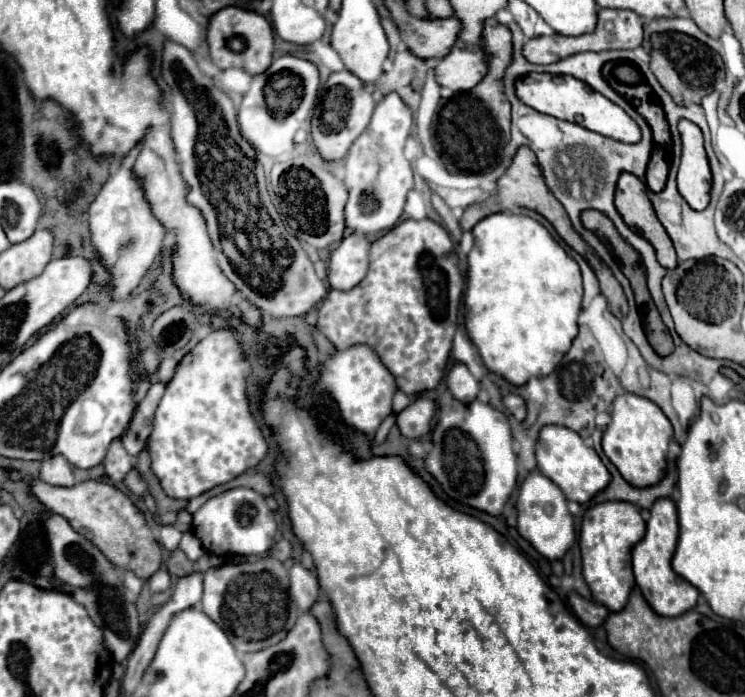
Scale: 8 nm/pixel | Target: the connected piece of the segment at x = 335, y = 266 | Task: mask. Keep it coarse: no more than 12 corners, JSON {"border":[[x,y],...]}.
{"border":[[343,238],[329,258],[329,284],[355,288],[367,274],[369,242]]}

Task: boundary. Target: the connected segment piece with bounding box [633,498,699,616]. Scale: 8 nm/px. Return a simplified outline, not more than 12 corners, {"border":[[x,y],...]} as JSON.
{"border":[[659,498],[633,574],[659,616],[693,610],[699,590],[673,572],[677,506]]}

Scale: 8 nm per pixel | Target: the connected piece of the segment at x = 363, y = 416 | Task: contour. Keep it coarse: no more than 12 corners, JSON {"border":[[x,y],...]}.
{"border":[[363,344],[323,362],[319,388],[341,420],[375,434],[391,414],[391,372]]}

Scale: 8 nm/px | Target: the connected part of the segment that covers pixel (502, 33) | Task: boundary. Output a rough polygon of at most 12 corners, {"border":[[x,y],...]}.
{"border":[[487,18],[487,74],[441,100],[435,138],[449,172],[489,172],[509,140],[503,72],[511,32]]}

